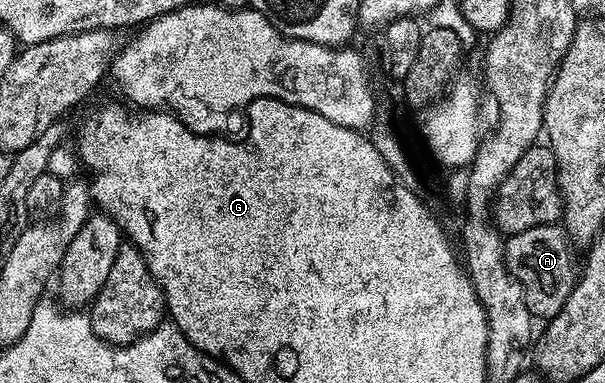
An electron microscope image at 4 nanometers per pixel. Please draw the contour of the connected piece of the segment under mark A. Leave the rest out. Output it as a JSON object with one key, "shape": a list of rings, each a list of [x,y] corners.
{"shape":[[[558,224],[531,227],[530,230],[516,232],[507,237],[504,260],[507,268],[523,286],[527,309],[535,319],[549,320],[556,316],[576,285],[578,266],[574,264],[572,246],[574,242],[571,235]]]}

